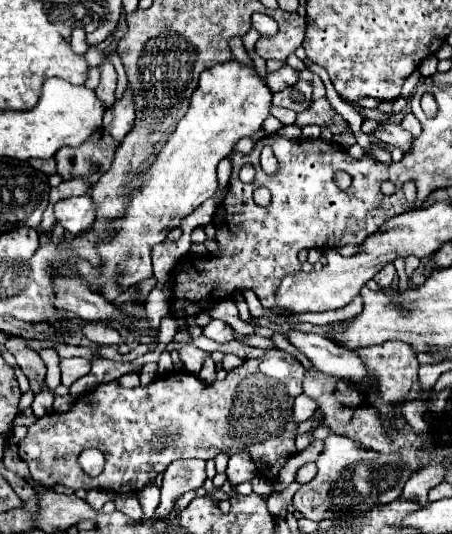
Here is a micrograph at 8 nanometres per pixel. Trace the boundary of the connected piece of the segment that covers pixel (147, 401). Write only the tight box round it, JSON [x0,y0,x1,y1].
[18,348,302,494]

